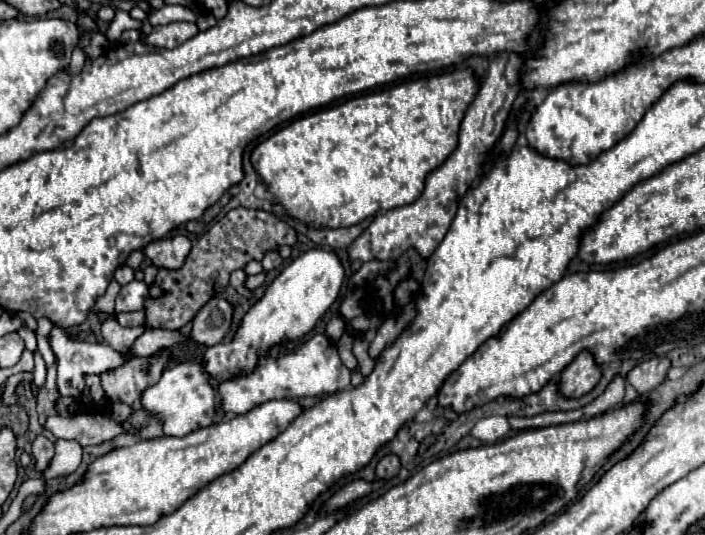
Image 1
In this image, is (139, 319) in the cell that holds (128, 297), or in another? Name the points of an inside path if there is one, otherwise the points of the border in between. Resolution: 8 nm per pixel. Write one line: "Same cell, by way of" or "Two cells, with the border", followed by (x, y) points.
Two cells, with the border (116, 313), (120, 314), (127, 312), (136, 312), (137, 310), (144, 309)

